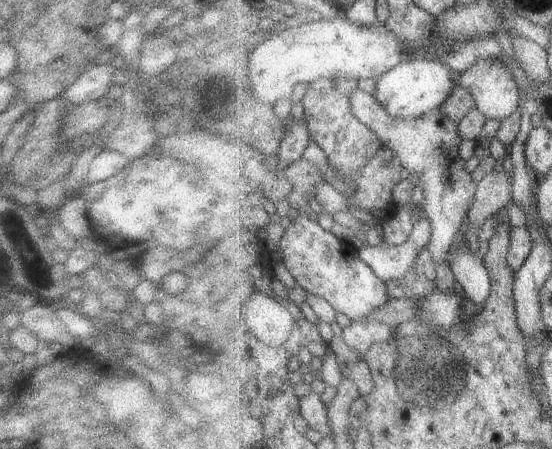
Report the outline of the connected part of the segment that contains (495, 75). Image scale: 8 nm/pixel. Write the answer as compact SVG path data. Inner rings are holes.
M495 58L481 60L477 66L467 68L459 82L469 90L486 120L503 122L520 109L519 100L523 95L519 94L513 70Z

